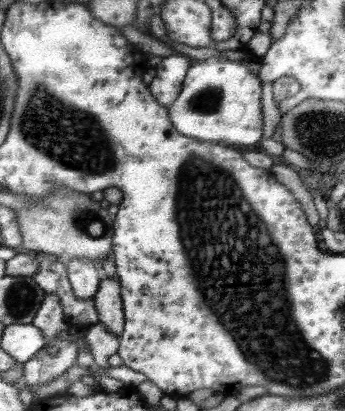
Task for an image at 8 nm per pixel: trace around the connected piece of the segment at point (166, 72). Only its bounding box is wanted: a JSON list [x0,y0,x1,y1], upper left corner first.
[150,52,190,108]

